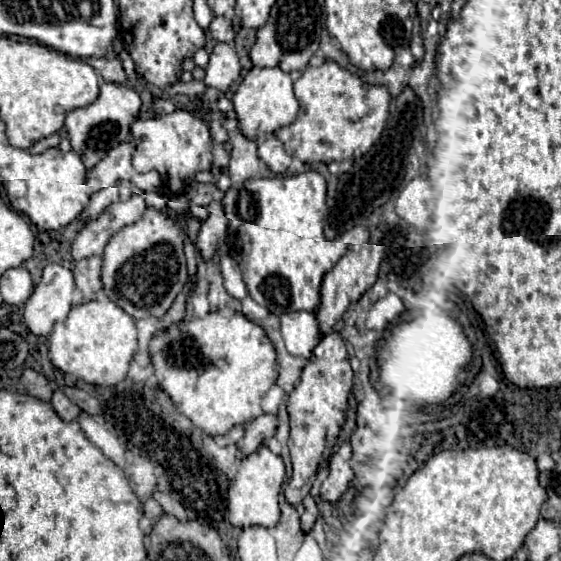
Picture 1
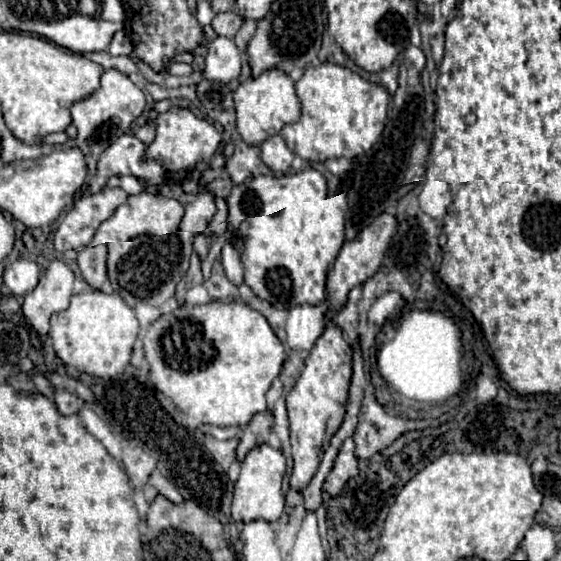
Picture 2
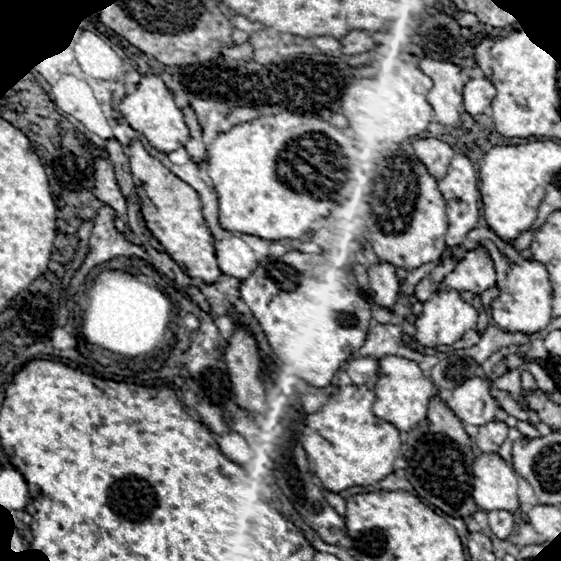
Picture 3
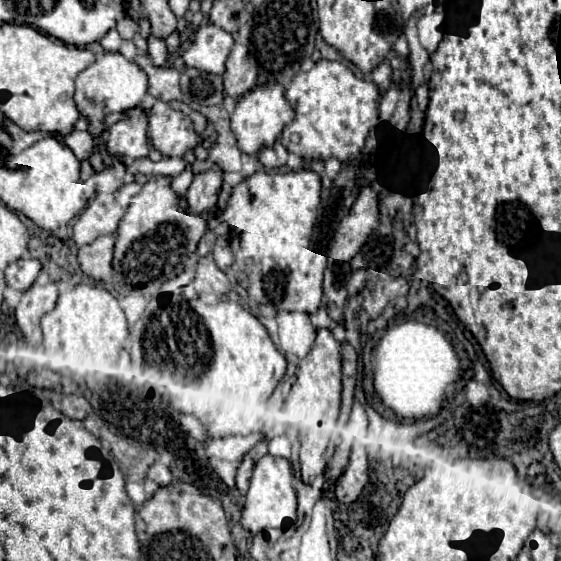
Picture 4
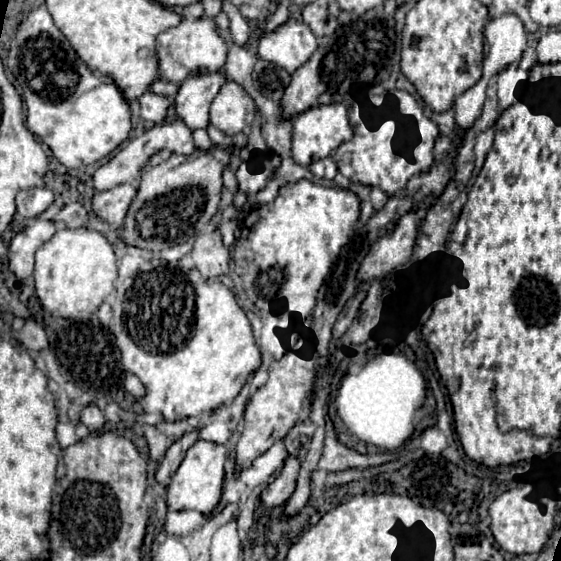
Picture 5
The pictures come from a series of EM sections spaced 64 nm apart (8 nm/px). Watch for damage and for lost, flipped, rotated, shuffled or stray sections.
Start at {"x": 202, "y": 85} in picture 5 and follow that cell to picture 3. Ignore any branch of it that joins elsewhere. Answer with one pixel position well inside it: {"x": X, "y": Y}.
{"x": 474, "y": 272}

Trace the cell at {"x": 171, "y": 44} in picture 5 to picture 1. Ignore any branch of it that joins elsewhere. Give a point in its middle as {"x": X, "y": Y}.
{"x": 94, "y": 131}

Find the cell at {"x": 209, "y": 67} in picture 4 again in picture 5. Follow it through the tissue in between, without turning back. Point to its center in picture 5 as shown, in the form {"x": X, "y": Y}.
{"x": 290, "y": 48}

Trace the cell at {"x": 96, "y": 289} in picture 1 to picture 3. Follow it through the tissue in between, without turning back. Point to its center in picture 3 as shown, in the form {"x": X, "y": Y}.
{"x": 434, "y": 154}

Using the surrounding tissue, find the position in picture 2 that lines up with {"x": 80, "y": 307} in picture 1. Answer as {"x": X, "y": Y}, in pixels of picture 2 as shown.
{"x": 81, "y": 299}

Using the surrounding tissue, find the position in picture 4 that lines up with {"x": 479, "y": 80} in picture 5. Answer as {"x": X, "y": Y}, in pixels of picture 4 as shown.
{"x": 400, "y": 30}

